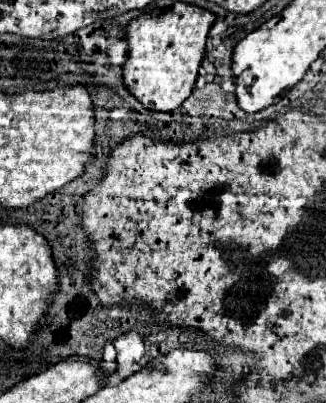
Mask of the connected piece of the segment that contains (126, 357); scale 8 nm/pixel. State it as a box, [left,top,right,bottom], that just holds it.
[113,328,143,378]

